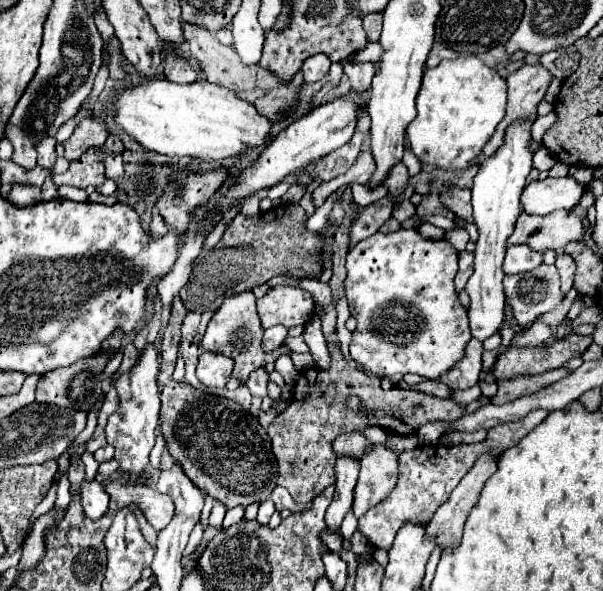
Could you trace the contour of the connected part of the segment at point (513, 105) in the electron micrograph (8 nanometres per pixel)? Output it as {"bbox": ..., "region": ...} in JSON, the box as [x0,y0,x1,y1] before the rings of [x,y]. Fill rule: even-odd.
{"bbox":[483,64,553,158],"region":[[[523,64],[517,72],[507,76],[507,88],[509,88],[507,114],[499,124],[495,138],[491,138],[491,144],[487,144],[487,150],[483,150],[485,158],[495,152],[495,146],[499,146],[499,142],[503,142],[505,126],[509,126],[515,118],[537,116],[535,106],[545,96],[551,80],[553,80],[553,74],[543,64]]]}

